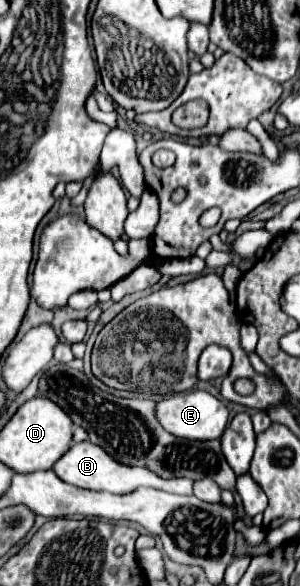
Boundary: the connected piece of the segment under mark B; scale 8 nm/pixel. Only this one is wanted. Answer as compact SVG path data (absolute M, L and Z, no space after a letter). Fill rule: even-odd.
M82 441L82 443L74 443L52 467L52 471L70 485L82 487L82 489L92 489L92 491L108 491L108 493L130 493L138 487L154 487L154 489L162 489L176 495L192 495L192 481L190 479L158 479L158 475L154 475L152 471L146 471L142 467L122 467L122 463L110 459L110 455L106 455L106 451L102 451L102 447L92 445L90 441Z

